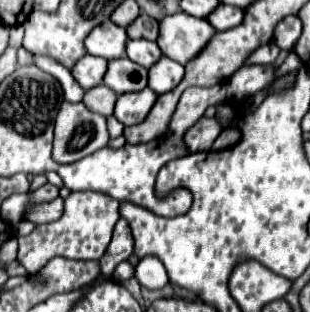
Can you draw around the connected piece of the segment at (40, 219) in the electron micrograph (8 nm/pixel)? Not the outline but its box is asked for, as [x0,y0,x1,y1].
[23,197,63,223]

